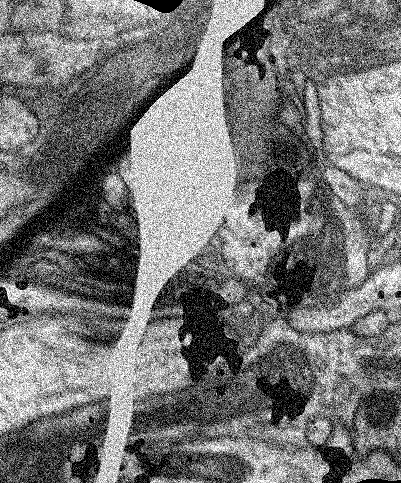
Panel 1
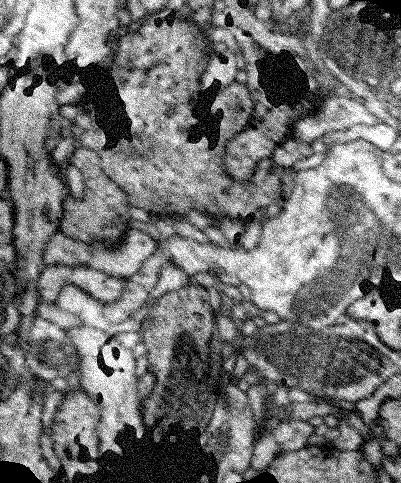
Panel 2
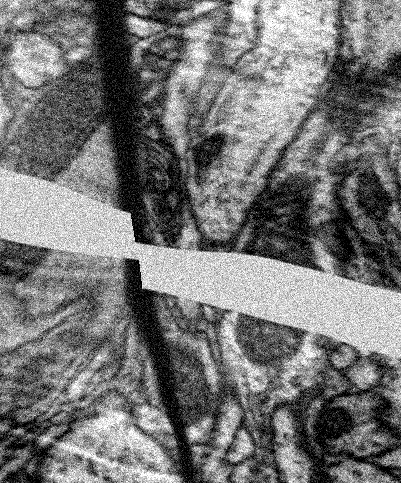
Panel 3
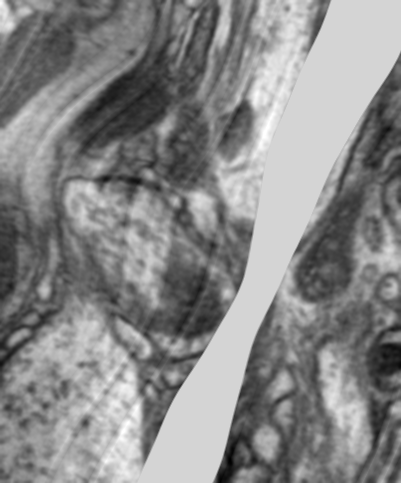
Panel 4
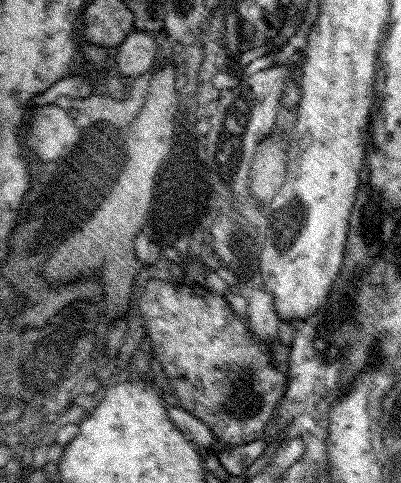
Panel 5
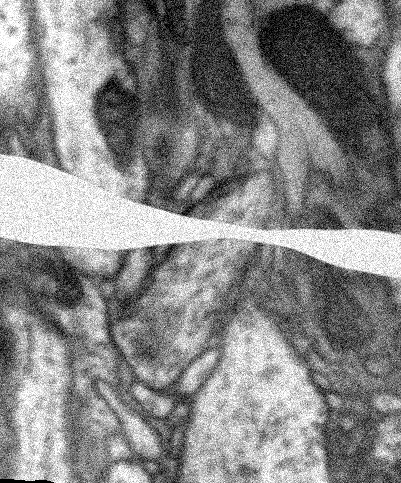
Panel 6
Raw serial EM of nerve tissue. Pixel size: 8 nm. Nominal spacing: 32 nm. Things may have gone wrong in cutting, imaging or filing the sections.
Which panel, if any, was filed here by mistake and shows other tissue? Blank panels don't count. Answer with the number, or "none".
2

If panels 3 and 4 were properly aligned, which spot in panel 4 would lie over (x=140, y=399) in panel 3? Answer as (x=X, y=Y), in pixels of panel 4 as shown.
(x=112, y=310)

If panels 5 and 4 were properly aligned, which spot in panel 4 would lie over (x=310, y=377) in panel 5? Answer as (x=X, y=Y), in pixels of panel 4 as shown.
(x=294, y=309)

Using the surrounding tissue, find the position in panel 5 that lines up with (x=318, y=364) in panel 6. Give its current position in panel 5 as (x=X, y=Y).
(x=69, y=416)

